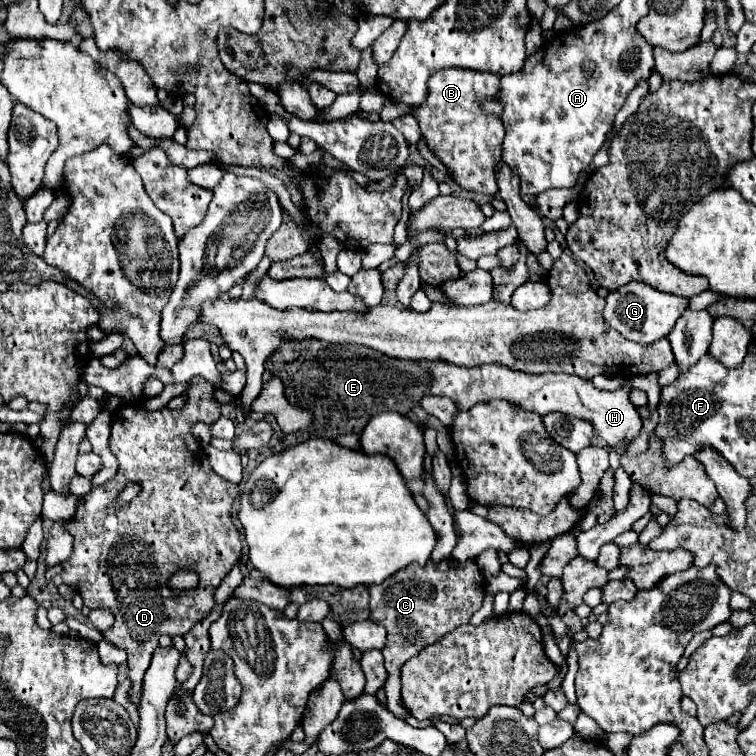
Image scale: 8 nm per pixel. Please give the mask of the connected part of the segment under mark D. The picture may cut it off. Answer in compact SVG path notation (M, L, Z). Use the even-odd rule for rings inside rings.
M201 376L193 378L191 384L193 386L187 390L187 404L181 410L163 408L149 412L137 404L125 404L113 412L121 414L113 416L111 426L111 452L119 462L117 474L113 480L99 488L91 488L89 494L79 498L77 512L67 522L67 530L71 530L71 536L75 538L73 554L61 564L63 572L53 578L55 586L69 584L75 588L87 608L109 608L115 614L115 624L103 634L103 638L127 650L129 678L133 680L129 694L135 706L139 706L143 674L151 662L151 654L159 646L159 636L185 636L197 622L207 618L213 610L213 594L217 586L241 558L239 532L231 520L231 508L239 496L239 488L211 470L207 454L191 434L191 426L195 422L213 424L221 416L219 404L211 396L215 388ZM129 482L141 484L141 492L131 500L131 504L117 508L115 500ZM181 568L191 568L199 574L199 590L191 590L191 594L179 594L179 598L175 598L175 594L167 590L167 578Z

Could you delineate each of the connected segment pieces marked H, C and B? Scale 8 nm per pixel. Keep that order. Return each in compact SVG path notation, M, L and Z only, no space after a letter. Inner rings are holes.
M421 362L421 364L431 370L433 376L431 394L449 396L451 400L457 402L459 410L469 410L479 400L505 398L541 416L549 412L571 414L575 418L591 422L593 428L599 432L599 436L609 444L609 448L617 448L619 444L627 448L643 428L643 420L637 408L629 402L631 380L627 380L621 388L613 392L605 392L605 390L597 390L589 380L571 378L569 374L541 374L541 376L519 374L515 370L507 370L505 366L495 366L495 364L487 364L471 370L463 370L461 366L447 366L447 362Z
M449 558L439 564L429 560L425 566L409 564L403 570L389 576L387 582L381 582L379 586L369 586L369 596L371 596L369 620L381 624L387 630L387 646L383 648L383 658L388 673L385 684L387 708L395 716L401 716L407 724L417 728L430 726L434 720L459 724L457 719L448 715L434 716L422 722L411 718L411 714L403 708L401 700L400 669L411 656L419 654L425 646L435 644L443 634L449 634L457 626L467 624L469 618L481 608L485 590L483 590L483 574L475 558L469 558L465 562Z
M445 68L429 78L427 90L427 100L419 106L411 106L409 114L417 118L429 150L461 188L479 194L483 194L483 190L497 190L495 164L501 160L505 128L501 114L487 114L481 104L487 98L495 98L499 76L465 68Z

